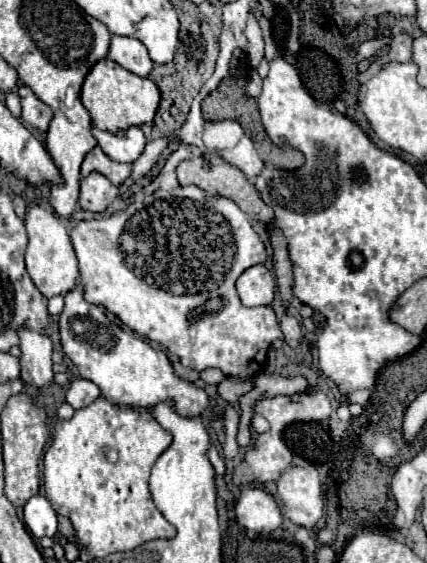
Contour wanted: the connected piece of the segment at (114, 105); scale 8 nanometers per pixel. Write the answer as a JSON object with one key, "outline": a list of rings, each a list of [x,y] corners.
{"outline":[[[105,58],[99,60],[93,66],[93,70],[87,74],[81,90],[81,100],[87,112],[91,114],[95,128],[115,134],[117,130],[149,124],[159,108],[161,96],[159,96],[159,88],[149,78],[139,78],[129,70],[123,70],[117,62]]]}

